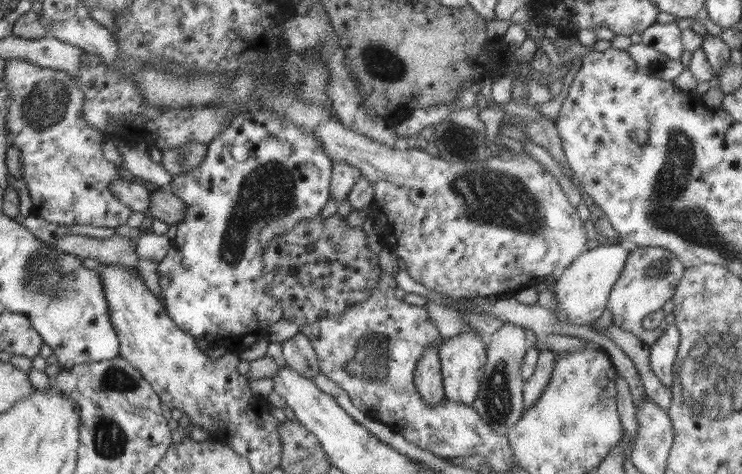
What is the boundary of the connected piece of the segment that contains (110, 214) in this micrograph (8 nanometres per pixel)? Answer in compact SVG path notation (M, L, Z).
M10 58L5 66L4 80L7 82L7 89L9 90L9 105L8 111L6 111L6 126L9 128L9 139L11 140L11 146L18 148L20 154L22 154L22 166L21 171L23 172L24 181L26 181L26 186L31 198L31 214L34 216L40 216L48 222L53 222L59 225L71 225L71 224L90 224L90 226L101 226L104 228L116 228L122 224L126 224L130 214L133 210L130 210L129 206L122 204L109 189L110 183L120 179L118 175L118 168L121 166L110 163L103 155L102 149L100 149L100 144L102 144L103 134L92 128L87 124L85 118L82 117L82 108L84 108L83 102L83 92L79 89L79 84L73 79L73 75L67 73L66 71L61 71L58 69L42 68L37 64L32 64L31 62L26 62L21 58Z

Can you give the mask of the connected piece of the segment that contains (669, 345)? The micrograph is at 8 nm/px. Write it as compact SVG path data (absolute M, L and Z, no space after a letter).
M672 324L672 326L668 325L656 343L649 347L651 371L666 387L671 387L674 382L673 367L679 343L680 332Z

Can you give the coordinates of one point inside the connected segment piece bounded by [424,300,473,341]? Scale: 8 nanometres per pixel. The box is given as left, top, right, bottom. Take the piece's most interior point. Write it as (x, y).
(450, 324)

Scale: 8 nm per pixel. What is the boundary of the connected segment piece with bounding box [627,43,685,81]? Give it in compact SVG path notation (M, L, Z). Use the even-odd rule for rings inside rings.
M642 43L630 45L627 51L638 68L654 78L673 81L685 69L680 58L672 60L655 48L644 46Z

